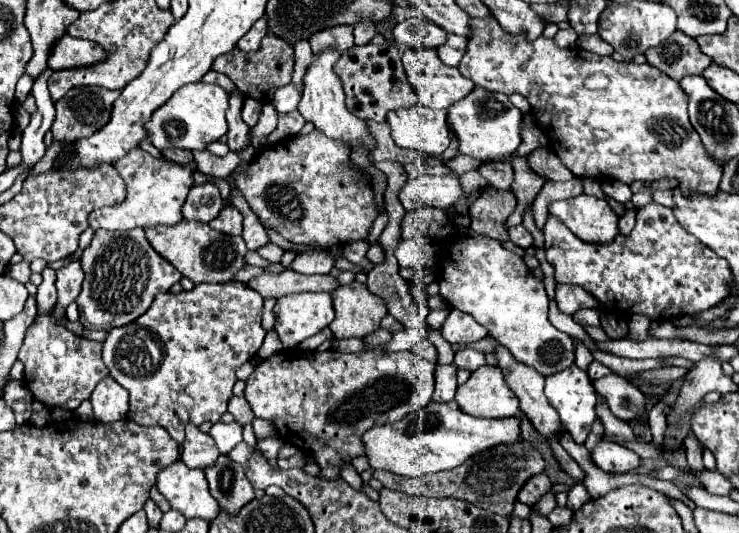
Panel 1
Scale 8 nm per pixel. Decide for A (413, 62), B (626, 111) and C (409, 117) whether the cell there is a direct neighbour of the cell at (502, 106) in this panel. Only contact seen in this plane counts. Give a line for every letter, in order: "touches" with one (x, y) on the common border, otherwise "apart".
A: touches (461, 99)
B: touches (490, 89)
C: touches (446, 121)

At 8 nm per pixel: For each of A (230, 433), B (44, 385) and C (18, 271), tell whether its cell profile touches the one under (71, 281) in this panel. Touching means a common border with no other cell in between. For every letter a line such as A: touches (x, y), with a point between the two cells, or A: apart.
A: apart
B: touches (55, 320)
C: apart

